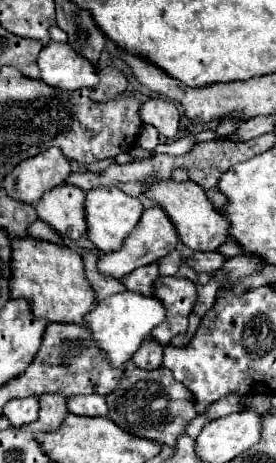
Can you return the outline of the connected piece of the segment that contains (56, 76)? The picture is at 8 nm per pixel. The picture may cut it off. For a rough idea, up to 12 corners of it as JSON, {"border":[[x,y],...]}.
{"border":[[66,42],[44,46],[40,80],[80,90],[98,84],[96,68]]}

